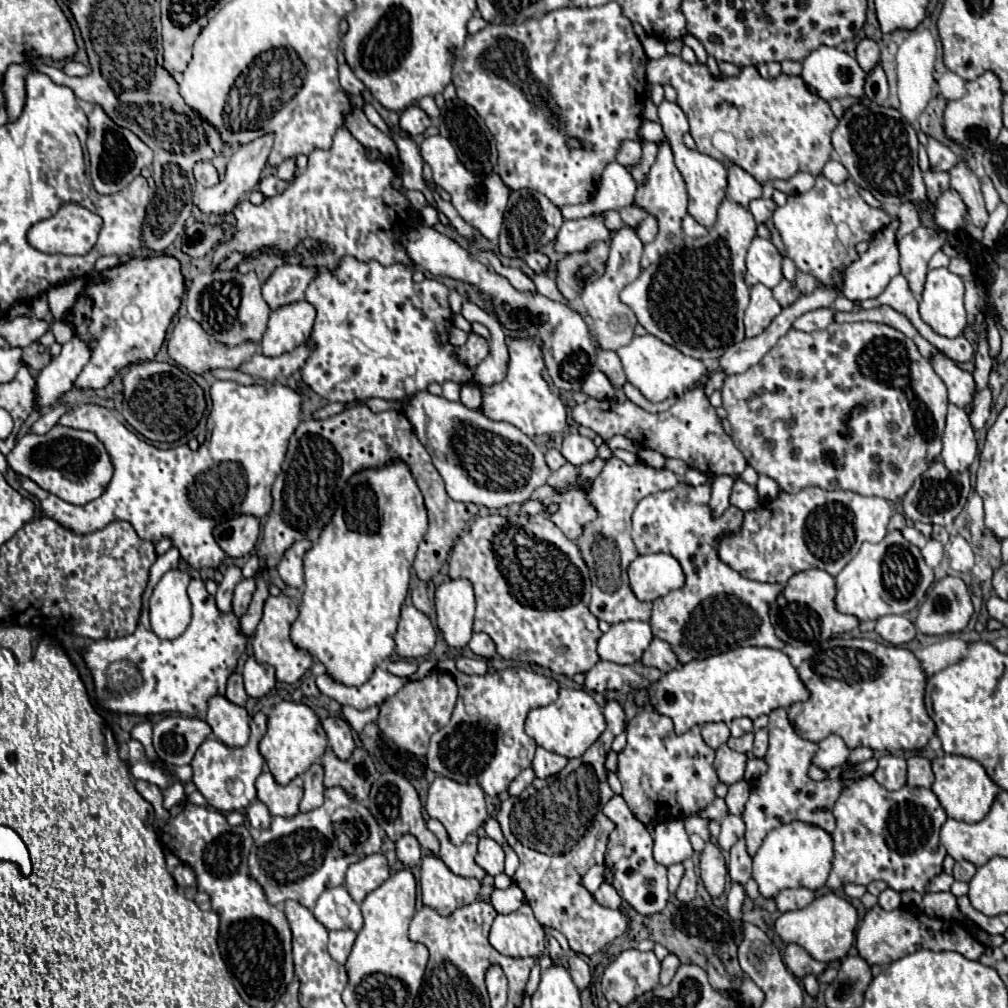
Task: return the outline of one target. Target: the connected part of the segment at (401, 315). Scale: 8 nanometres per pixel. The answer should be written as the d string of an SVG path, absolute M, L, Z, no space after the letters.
M344 256L334 272L320 272L308 286L306 300L318 314L310 334L314 350L302 368L302 380L330 402L354 402L366 398L402 400L418 390L426 390L430 382L468 382L472 378L472 368L488 356L490 346L478 334L470 334L468 342L460 348L454 348L448 342L452 326L449 293L450 290L436 279L414 282L412 266L392 264L386 268L378 262L360 262L352 256Z

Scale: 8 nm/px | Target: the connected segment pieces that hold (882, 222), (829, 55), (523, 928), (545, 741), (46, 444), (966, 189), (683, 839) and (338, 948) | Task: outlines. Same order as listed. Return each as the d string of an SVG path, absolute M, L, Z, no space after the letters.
M820 174L814 188L788 196L788 204L776 208L772 220L782 236L788 258L798 266L798 270L812 272L812 276L816 276L824 286L834 286L840 284L846 266L856 260L858 254L854 246L862 240L872 240L872 236L888 224L890 214L868 206L852 178L834 184Z
M820 46L802 64L804 64L802 80L820 98L832 100L832 98L862 98L864 96L866 72L858 66L856 58L850 58L846 52L838 48L830 48L830 46Z
M520 906L512 914L498 914L490 930L490 944L504 956L538 958L546 948L546 934L534 918L530 906Z
M560 688L560 696L556 702L532 710L526 720L528 736L532 736L538 746L556 752L564 758L580 758L598 740L604 728L606 720L596 700L584 690L566 690L566 688Z
M56 424L44 436L26 434L18 438L14 450L6 456L6 462L18 476L36 482L42 490L76 506L84 506L102 496L114 472L112 458L94 432L68 428L62 424Z
M958 160L956 166L950 170L950 186L962 196L966 208L968 208L968 218L976 226L984 228L988 222L988 212L984 206L984 198L980 192L980 182L974 170L968 168L968 160Z
M680 818L662 820L656 824L654 860L658 864L670 866L676 862L684 862L692 854L694 854L694 850L690 846L688 834L684 830L684 822Z
M344 928L344 930L330 932L330 942L328 942L330 956L336 962L344 964L346 958L348 958L348 954L350 954L350 950L352 950L352 946L354 946L354 940L356 940L356 932L352 932L352 930Z

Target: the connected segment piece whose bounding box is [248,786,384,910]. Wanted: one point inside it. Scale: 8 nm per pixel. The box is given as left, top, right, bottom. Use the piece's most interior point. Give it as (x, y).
(297, 858)

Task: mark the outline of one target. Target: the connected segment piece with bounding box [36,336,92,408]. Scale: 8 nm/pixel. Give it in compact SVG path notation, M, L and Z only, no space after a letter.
M78 336L62 346L58 358L54 358L36 378L36 404L50 408L58 402L58 396L72 388L82 368L90 362L92 348Z

